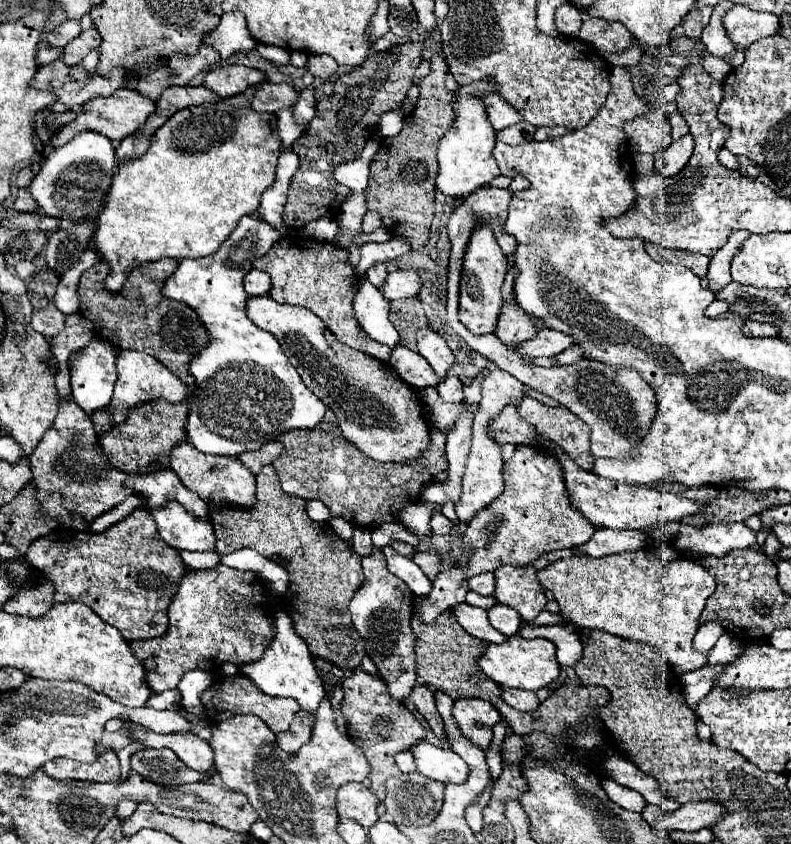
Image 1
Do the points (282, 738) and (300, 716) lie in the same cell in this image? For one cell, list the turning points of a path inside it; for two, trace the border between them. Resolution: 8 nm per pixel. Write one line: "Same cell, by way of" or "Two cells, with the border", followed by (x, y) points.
Same cell, by way of (296, 741), (298, 727)

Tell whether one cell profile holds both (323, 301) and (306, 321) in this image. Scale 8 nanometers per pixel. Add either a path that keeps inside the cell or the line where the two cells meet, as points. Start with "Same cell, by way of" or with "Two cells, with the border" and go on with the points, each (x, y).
Two cells, with the border (270, 296), (277, 303), (305, 307), (305, 309), (312, 311), (325, 322), (327, 329), (341, 343), (361, 351), (361, 353), (376, 357), (378, 360)

